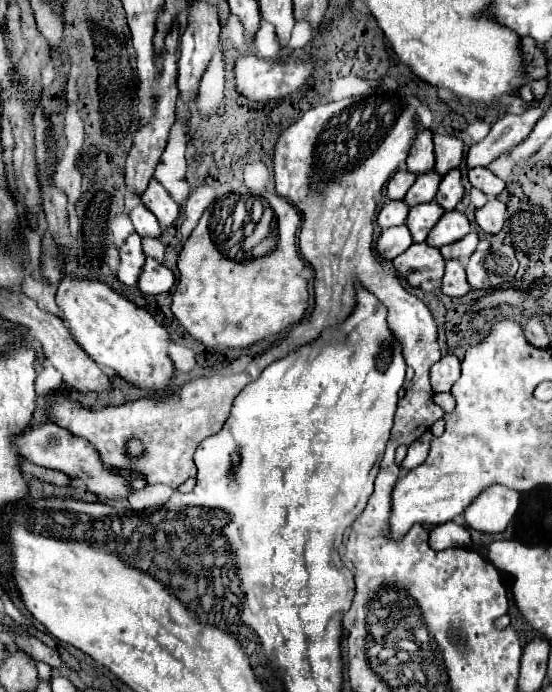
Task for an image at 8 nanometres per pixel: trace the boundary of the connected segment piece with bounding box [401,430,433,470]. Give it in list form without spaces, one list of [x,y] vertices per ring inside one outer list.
[[[425,430],[425,432],[421,434],[421,438],[417,438],[417,440],[409,446],[409,452],[407,452],[407,456],[405,456],[405,460],[403,460],[401,468],[411,470],[411,468],[415,468],[417,464],[425,462],[427,454],[429,454],[429,444],[431,444],[431,438],[433,438],[431,430]]]

